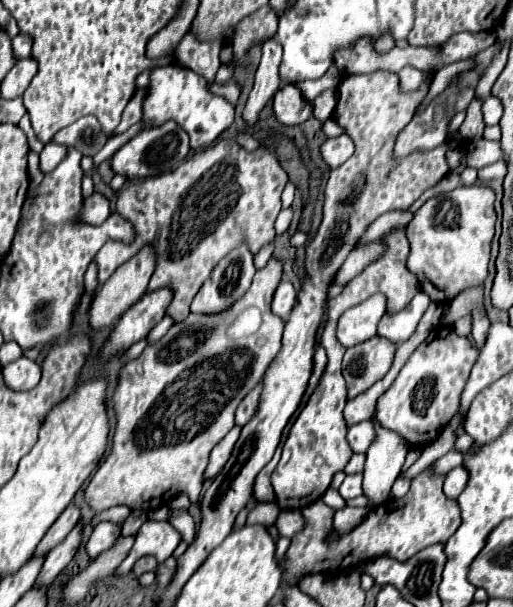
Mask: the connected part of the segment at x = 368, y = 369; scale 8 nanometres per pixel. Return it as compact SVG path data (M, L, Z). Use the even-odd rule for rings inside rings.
M373 337L361 345L353 345L343 357L343 377L347 381L349 399L367 391L387 375L395 355L395 343L385 337Z

